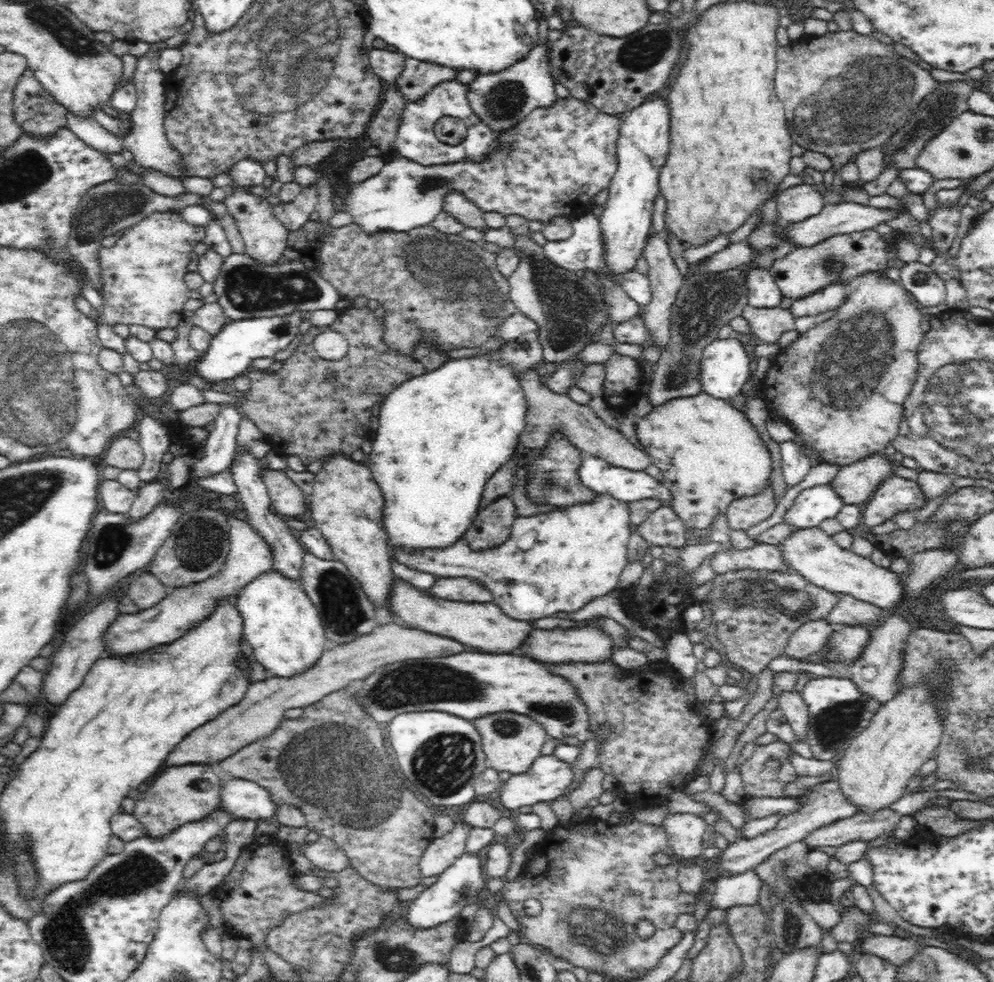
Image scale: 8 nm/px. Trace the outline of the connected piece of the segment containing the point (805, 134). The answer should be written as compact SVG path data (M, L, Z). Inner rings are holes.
M838 30L835 32L826 31L822 35L809 36L798 40L790 41L787 45L780 46L776 50L777 66L776 66L776 94L778 98L784 102L786 108L786 118L788 118L788 126L792 126L793 142L805 148L807 151L822 152L828 159L831 160L834 168L843 168L849 160L854 158L860 152L868 149L880 148L884 142L888 142L888 138L892 138L892 134L896 134L896 130L902 129L907 122L911 121L913 110L920 104L928 94L934 92L939 86L936 81L920 63L907 60L904 57L898 56L894 52L891 45L885 45L880 42L876 36L858 34L852 30Z

